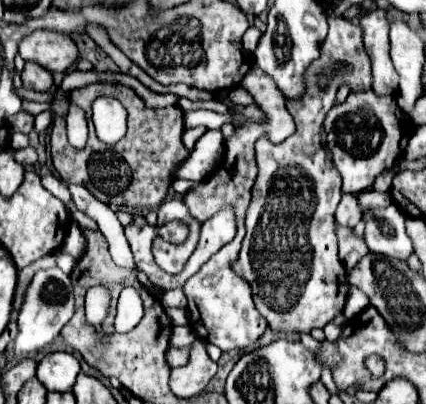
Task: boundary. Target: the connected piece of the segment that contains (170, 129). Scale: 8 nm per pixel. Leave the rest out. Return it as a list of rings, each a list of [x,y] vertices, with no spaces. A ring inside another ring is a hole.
[[[90,84],[84,88],[76,88],[70,92],[70,102],[78,104],[82,110],[86,110],[88,116],[88,128],[90,136],[82,150],[70,146],[66,138],[66,120],[64,116],[54,118],[52,128],[52,162],[60,178],[68,184],[82,184],[88,188],[100,202],[114,202],[124,204],[134,210],[144,208],[158,208],[162,198],[168,192],[168,186],[172,184],[172,172],[174,168],[188,158],[188,150],[182,144],[182,132],[184,132],[184,112],[180,106],[166,106],[166,108],[146,108],[144,100],[128,86],[120,84]],[[110,94],[116,100],[120,100],[128,112],[128,132],[126,136],[116,142],[114,146],[108,146],[98,140],[94,126],[90,122],[90,104],[96,96]]]

